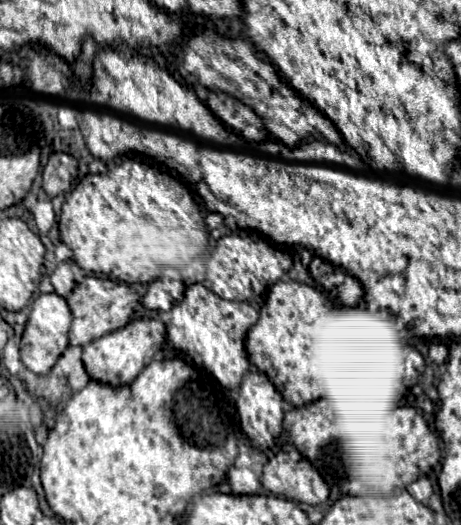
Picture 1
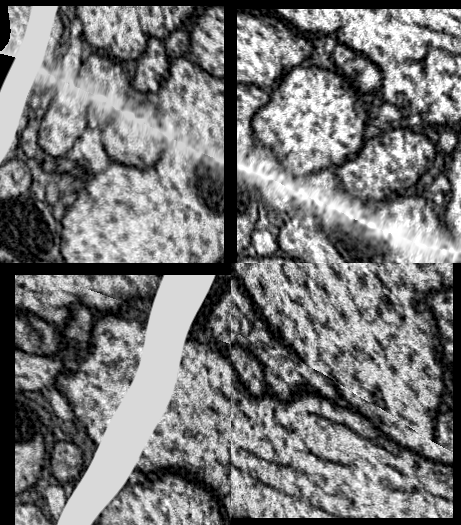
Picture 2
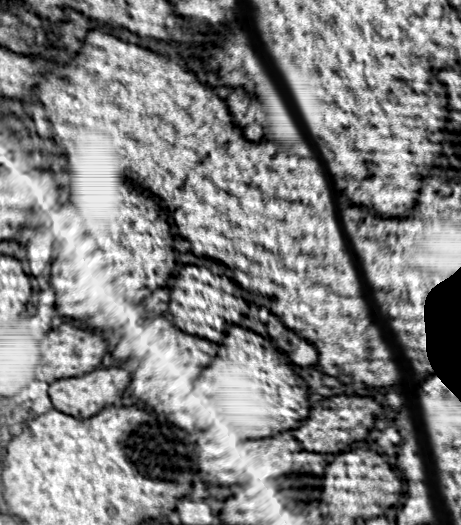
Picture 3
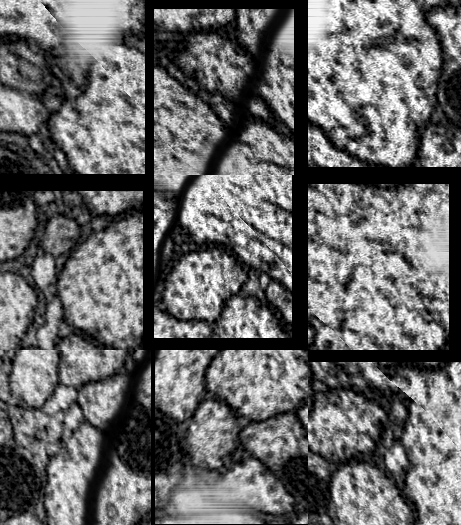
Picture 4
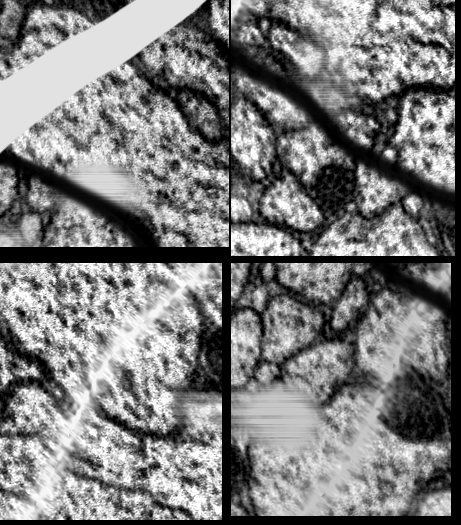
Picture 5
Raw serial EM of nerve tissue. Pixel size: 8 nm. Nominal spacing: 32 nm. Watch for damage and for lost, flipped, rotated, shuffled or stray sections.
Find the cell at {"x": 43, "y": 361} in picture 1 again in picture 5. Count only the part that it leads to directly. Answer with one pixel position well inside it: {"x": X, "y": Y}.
{"x": 240, "y": 350}

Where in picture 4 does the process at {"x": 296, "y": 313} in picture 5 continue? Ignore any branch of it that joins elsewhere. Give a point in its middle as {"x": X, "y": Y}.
{"x": 89, "y": 353}

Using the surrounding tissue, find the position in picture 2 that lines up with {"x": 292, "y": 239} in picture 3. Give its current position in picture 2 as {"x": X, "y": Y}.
{"x": 311, "y": 482}

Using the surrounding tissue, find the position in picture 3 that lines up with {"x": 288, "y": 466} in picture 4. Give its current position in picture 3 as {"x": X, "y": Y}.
{"x": 278, "y": 483}

